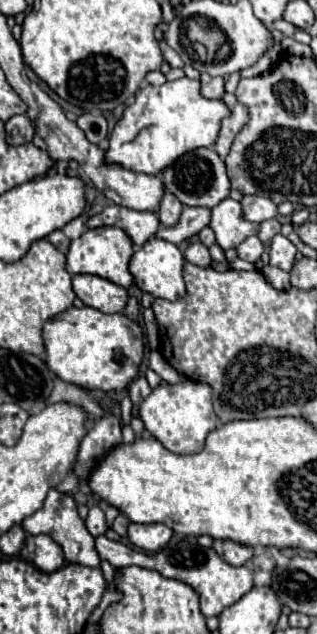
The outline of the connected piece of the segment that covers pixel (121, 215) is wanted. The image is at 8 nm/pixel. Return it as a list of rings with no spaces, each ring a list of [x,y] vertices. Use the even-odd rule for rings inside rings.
[[[107,205],[103,213],[87,217],[87,227],[103,227],[113,225],[123,229],[135,247],[141,247],[149,237],[155,235],[159,227],[159,219],[151,211],[135,211],[121,205]]]

